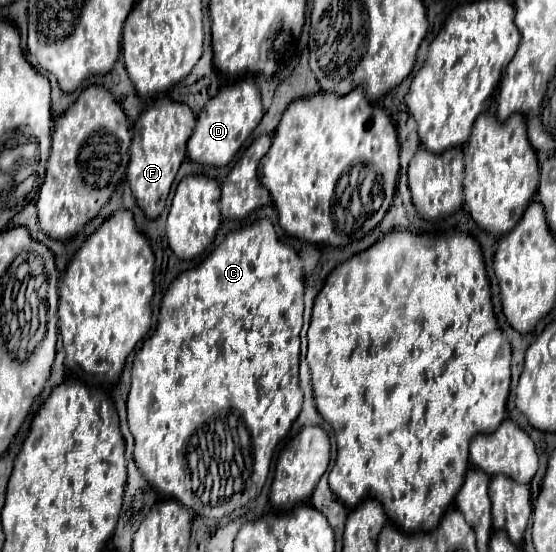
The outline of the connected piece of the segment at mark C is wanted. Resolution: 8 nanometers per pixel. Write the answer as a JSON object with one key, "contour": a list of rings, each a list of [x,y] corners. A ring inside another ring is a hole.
{"contour":[[[259,219],[249,227],[231,231],[223,243],[195,269],[183,271],[167,289],[161,301],[161,317],[157,321],[155,333],[143,343],[133,361],[133,383],[127,397],[127,415],[129,429],[135,437],[135,463],[143,477],[155,485],[155,489],[169,497],[177,499],[185,507],[193,509],[197,515],[209,519],[221,519],[233,511],[243,509],[251,499],[261,493],[261,487],[267,479],[269,465],[277,443],[285,437],[291,423],[297,419],[303,403],[303,393],[299,387],[299,333],[303,327],[303,261],[297,251],[279,241],[273,223],[269,219]]]}

